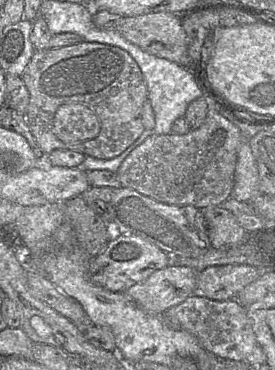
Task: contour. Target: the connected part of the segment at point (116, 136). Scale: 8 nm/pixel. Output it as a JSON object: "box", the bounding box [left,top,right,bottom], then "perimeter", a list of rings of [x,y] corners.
{"box":[21,16,148,160],"perimeter":[[[38,16],[32,22],[30,41],[35,53],[21,78],[29,92],[25,119],[42,152],[71,150],[100,160],[113,159],[132,145],[145,130],[142,107],[148,100],[148,90],[136,61],[123,49],[97,42],[86,42],[49,49],[52,37],[46,21]]]}

